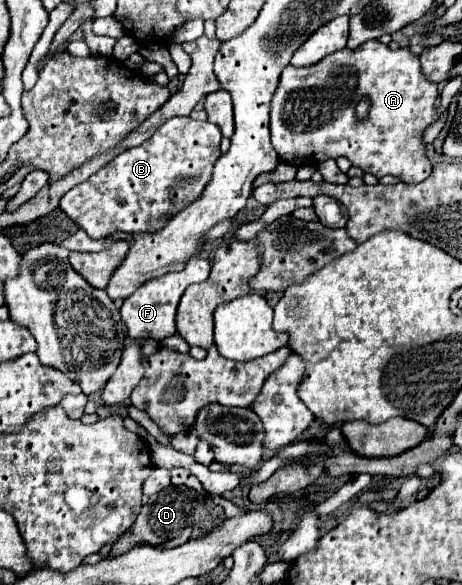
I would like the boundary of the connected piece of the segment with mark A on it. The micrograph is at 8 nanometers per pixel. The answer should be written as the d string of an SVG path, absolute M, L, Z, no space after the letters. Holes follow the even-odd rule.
M368 40L364 42L364 48L356 50L344 48L336 54L330 54L316 66L284 68L278 90L272 98L270 112L272 146L278 152L280 160L288 164L320 164L330 158L346 156L354 166L378 178L392 174L400 176L406 184L416 184L426 180L432 170L432 164L426 158L426 150L422 144L422 132L440 118L436 114L436 98L438 86L432 82L424 82L420 74L420 62L408 48L390 50L378 40ZM362 98L370 100L370 110L366 118L356 118L354 108Z

